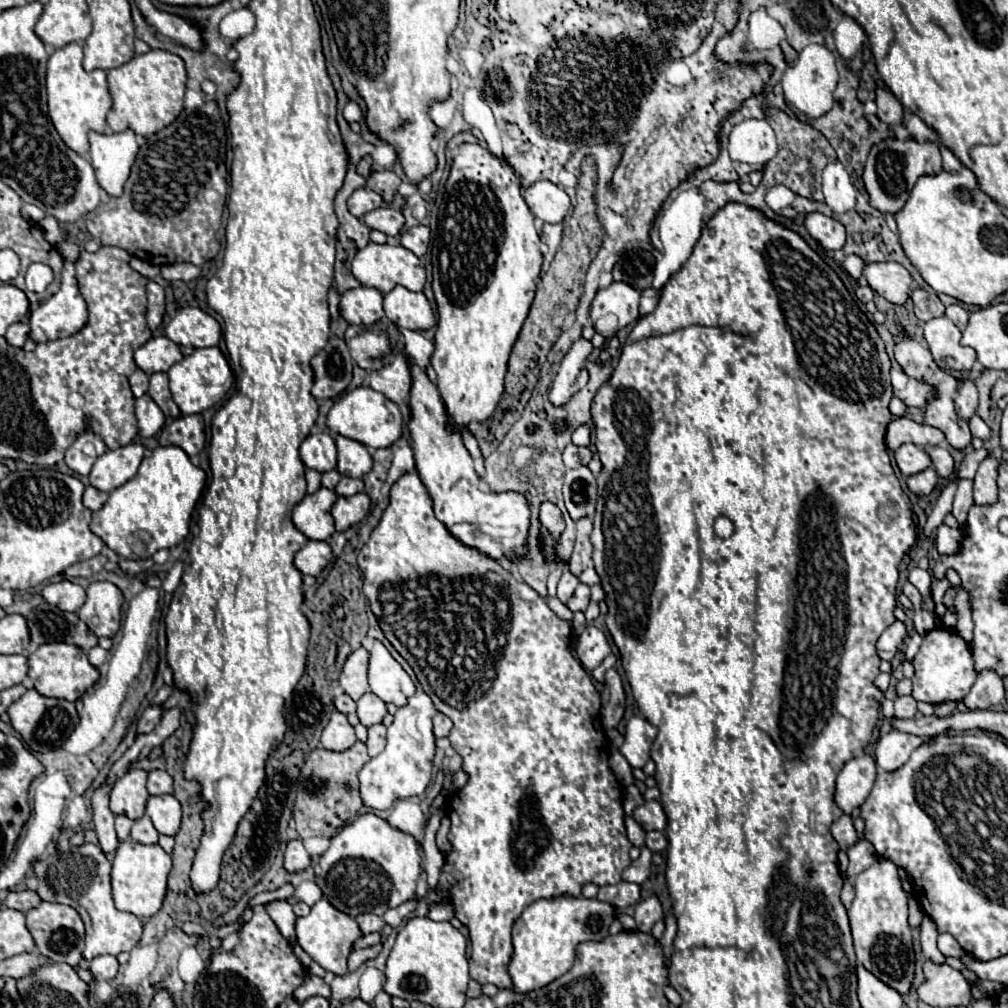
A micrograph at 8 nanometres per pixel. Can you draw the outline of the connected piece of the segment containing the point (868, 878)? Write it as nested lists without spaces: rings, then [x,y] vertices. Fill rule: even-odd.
[[[878,859],[854,879],[854,891],[856,897],[848,915],[858,963],[882,983],[906,995],[914,979],[914,949],[908,925],[908,895],[900,885],[898,867],[888,859]]]

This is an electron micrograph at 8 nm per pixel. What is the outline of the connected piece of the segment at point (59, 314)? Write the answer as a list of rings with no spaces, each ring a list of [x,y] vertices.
[[[66,261],[64,269],[62,269],[62,285],[60,289],[48,299],[44,301],[36,311],[30,313],[30,339],[34,339],[36,343],[44,343],[44,341],[54,341],[54,339],[62,339],[62,337],[70,337],[74,333],[78,333],[88,319],[88,309],[86,309],[86,301],[78,291],[78,281],[74,277],[74,263]]]

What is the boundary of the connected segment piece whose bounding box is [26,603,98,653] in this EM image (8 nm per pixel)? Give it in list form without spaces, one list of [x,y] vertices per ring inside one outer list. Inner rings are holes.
[[[48,603],[30,609],[26,621],[34,645],[64,641],[64,643],[78,645],[86,653],[98,645],[98,637],[88,629],[84,621],[78,619],[76,613],[60,611],[58,607],[50,607]]]

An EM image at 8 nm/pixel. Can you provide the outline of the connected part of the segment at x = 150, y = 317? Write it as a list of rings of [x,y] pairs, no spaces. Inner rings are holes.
[[[153,280],[146,285],[147,309],[146,320],[149,329],[156,329],[162,323],[165,314],[165,290]]]

